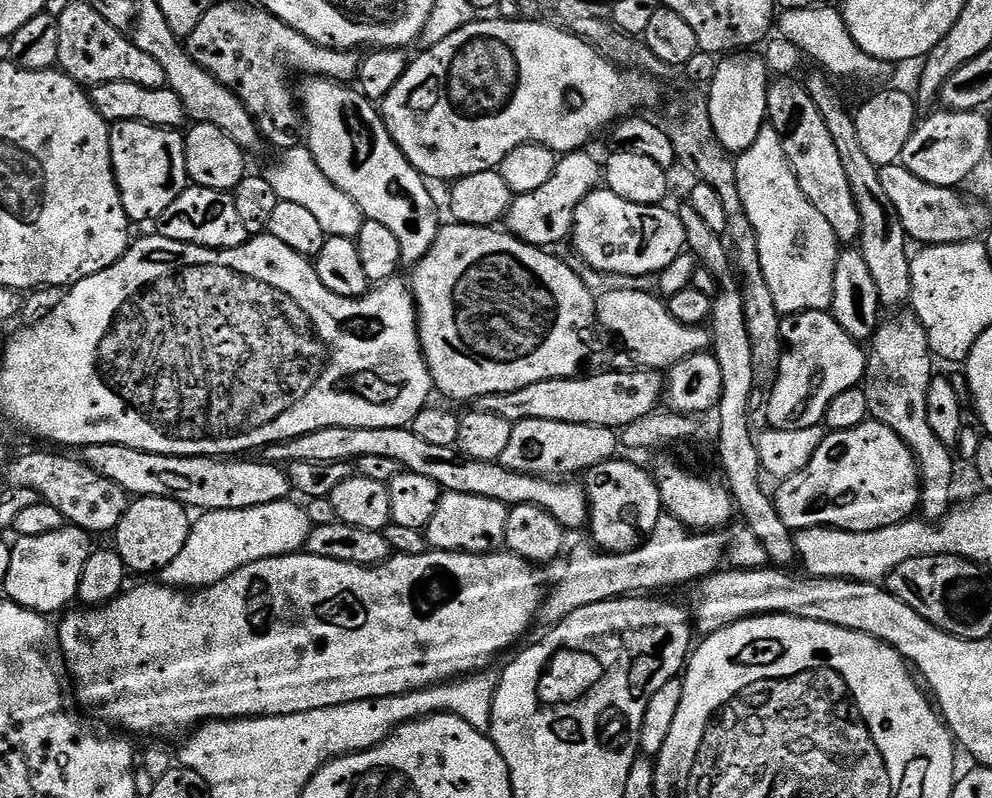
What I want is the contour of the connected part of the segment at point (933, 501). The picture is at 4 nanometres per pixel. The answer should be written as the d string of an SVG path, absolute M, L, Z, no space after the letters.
M900 310L893 316L896 316L893 320L885 319L872 336L872 349L869 347L866 352L862 389L866 394L869 417L890 426L890 430L894 430L894 434L898 434L898 438L902 438L912 451L916 468L920 472L918 508L923 519L935 522L948 515L953 507L952 479L956 476L957 461L953 449L938 442L938 437L934 430L930 430L930 422L926 419L926 390L934 375L934 357L928 348L926 330L911 310Z

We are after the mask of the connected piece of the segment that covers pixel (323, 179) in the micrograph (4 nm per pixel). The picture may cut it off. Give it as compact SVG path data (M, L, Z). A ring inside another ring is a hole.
M299 144L287 148L281 153L281 156L282 158L278 162L266 170L274 194L277 194L282 201L297 203L298 206L309 210L310 214L314 215L314 218L321 224L327 237L355 239L364 221L363 209L350 198L348 192L341 185L338 185L331 177L326 176L322 170L318 169L318 164L307 145Z

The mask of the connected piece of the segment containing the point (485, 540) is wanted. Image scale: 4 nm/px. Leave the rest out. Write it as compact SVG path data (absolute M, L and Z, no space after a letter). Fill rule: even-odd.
M444 492L423 534L429 549L437 552L478 552L487 554L505 547L509 505L494 498L482 498L478 494Z

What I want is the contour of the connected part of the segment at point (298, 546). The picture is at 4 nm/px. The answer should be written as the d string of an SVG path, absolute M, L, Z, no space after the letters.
M289 498L286 500L279 500L278 502L269 502L267 506L250 506L246 510L214 510L213 512L206 512L196 517L191 521L188 529L188 537L186 538L186 546L182 546L182 554L178 554L178 558L174 558L174 562L170 562L165 568L160 569L158 573L158 580L161 584L167 584L170 588L178 588L181 590L199 590L208 588L212 584L222 582L222 578L230 578L230 574L234 574L234 570L242 570L242 566L250 566L250 562L262 562L266 558L274 558L275 556L290 556L305 547L307 538L311 534L313 526L310 518L306 514L304 504L298 502L295 504L295 499Z

